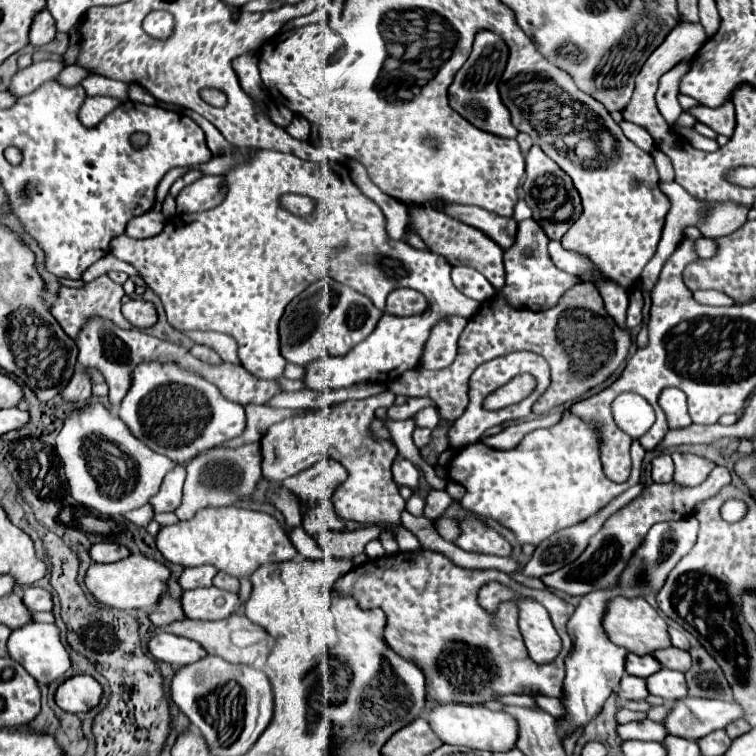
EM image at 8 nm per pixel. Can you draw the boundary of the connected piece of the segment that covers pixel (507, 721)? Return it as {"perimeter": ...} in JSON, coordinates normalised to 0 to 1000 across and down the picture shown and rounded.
{"perimeter":[[[579,933],[571,940],[566,940],[563,951],[569,954],[577,972],[595,985],[616,985],[624,991],[643,991],[643,993],[675,993],[683,988],[685,980],[685,956],[675,943],[667,940],[648,940],[638,933]]]}

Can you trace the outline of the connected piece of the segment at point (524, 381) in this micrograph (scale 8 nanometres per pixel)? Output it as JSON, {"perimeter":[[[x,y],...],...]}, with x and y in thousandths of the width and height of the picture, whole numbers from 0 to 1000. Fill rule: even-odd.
{"perimeter":[[[698,493],[688,495],[680,499],[675,507],[669,507],[667,512],[661,512],[659,517],[653,517],[651,522],[646,522],[643,530],[640,530],[640,538],[643,541],[672,538],[672,536],[685,533],[685,530],[698,525],[708,512],[709,503],[704,496]]]}

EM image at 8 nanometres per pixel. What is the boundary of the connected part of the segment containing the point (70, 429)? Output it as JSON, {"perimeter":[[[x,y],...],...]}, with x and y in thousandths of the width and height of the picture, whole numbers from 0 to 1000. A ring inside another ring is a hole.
{"perimeter":[[[119,533],[101,541],[101,549],[87,549],[82,570],[74,578],[74,597],[85,612],[95,657],[140,684],[164,681],[196,665],[212,647],[217,628],[230,618],[222,604],[185,586],[164,557],[148,549],[135,533]]]}

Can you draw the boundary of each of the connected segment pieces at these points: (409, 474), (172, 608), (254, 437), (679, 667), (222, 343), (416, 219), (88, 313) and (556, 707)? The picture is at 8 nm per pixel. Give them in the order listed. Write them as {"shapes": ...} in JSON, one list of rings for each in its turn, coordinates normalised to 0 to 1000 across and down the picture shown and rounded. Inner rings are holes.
{"shapes":[[[[526,607],[521,610],[519,615],[519,628],[521,628],[521,636],[526,642],[540,642],[545,649],[553,647],[556,642],[556,626],[553,620],[545,615],[545,610],[540,607]]],[[[217,787],[206,800],[206,811],[198,811],[198,821],[206,827],[206,832],[214,832],[217,827],[225,827],[238,819],[246,819],[241,800],[238,795],[230,795],[225,787]]],[[[323,536],[323,541],[325,541],[325,554],[328,554],[323,573],[317,578],[296,586],[296,591],[317,591],[320,586],[344,583],[360,560],[365,560],[381,549],[397,546],[397,544],[365,544],[352,536]]],[[[884,856],[878,861],[868,861],[865,869],[884,885],[894,885],[894,888],[902,888],[907,890],[913,882],[915,882],[915,869],[910,861],[902,861],[902,858],[894,858],[894,856]]],[[[254,438],[254,440],[246,440],[246,443],[257,454],[286,462],[286,467],[294,472],[294,478],[307,480],[307,483],[317,480],[317,475],[315,475],[315,454],[304,443],[286,440],[286,438]]],[[[563,274],[542,276],[540,303],[553,308],[556,316],[566,324],[566,329],[585,337],[585,340],[590,340],[595,351],[614,348],[614,351],[635,358],[656,382],[667,380],[667,348],[664,348],[667,329],[659,321],[653,321],[646,311],[640,311],[638,306],[632,306],[632,303],[606,292],[606,290],[598,290],[585,279],[563,276]]],[[[143,364],[130,366],[124,372],[119,372],[116,377],[111,377],[108,382],[93,382],[93,380],[79,380],[77,385],[77,396],[69,403],[69,417],[74,419],[74,425],[79,427],[79,433],[87,438],[90,446],[101,448],[101,438],[106,438],[106,433],[111,430],[111,422],[119,422],[122,417],[132,417],[140,422],[148,422],[153,430],[164,433],[164,435],[175,435],[175,430],[164,422],[159,406],[161,406],[161,396],[164,393],[164,382],[161,377],[151,374]]],[[[712,919],[712,922],[706,922],[709,925],[709,930],[712,930],[712,935],[717,938],[717,940],[722,940],[722,943],[728,943],[730,948],[735,948],[735,951],[743,951],[746,948],[746,935],[741,933],[741,925],[733,925],[733,922],[717,922],[717,919]]]]}

